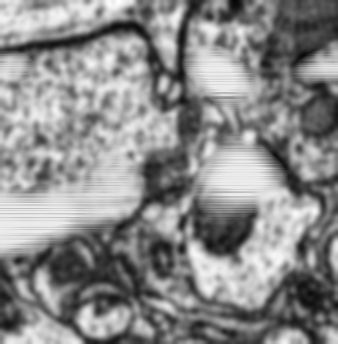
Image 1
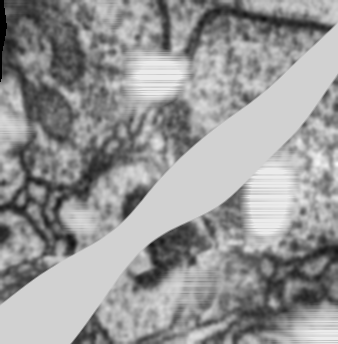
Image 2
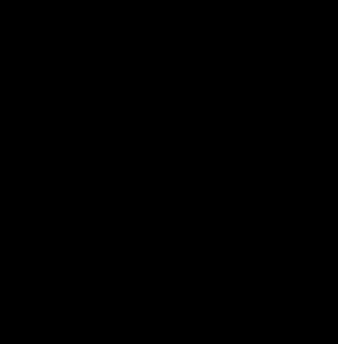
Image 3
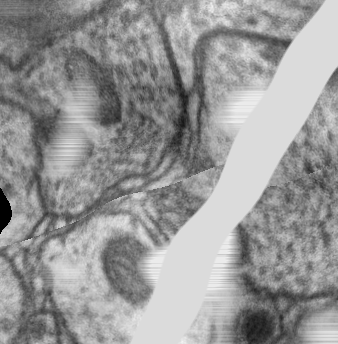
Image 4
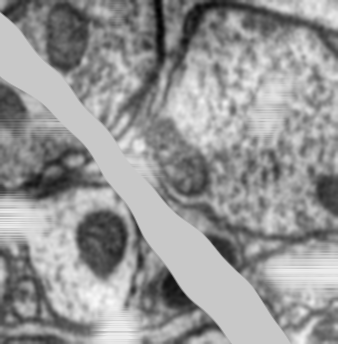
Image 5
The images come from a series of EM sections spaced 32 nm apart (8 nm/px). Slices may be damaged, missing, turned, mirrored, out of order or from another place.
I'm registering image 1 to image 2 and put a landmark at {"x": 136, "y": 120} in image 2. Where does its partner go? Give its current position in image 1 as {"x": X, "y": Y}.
{"x": 234, "y": 126}

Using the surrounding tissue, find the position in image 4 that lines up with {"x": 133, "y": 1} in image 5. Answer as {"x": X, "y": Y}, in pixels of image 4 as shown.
{"x": 144, "y": 42}

